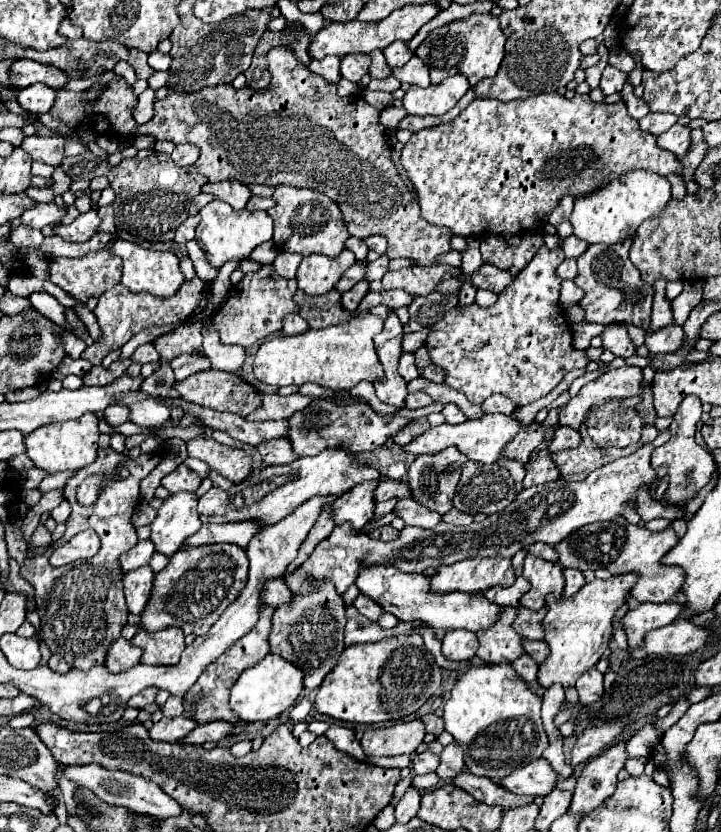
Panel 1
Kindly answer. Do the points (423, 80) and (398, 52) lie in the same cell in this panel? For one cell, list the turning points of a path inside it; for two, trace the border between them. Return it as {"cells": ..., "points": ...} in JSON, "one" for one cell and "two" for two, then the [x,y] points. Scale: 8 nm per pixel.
{"cells":"two","points":[[392,69],[404,66],[415,55]]}

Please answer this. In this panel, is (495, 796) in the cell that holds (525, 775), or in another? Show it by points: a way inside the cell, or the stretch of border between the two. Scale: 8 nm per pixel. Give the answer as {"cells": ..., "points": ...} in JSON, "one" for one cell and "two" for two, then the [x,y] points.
{"cells":"two","points":[[497,782],[504,790],[507,790],[507,793],[537,797],[539,800]]}

